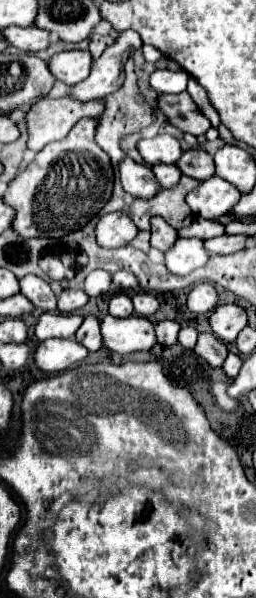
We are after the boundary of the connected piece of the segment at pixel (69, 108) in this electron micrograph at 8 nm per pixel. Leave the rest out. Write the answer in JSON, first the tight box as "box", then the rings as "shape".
{"box":[25,96,103,152],"shape":[[[69,96],[57,100],[41,98],[25,114],[29,132],[27,148],[39,152],[45,144],[63,140],[81,118],[97,118],[101,112],[103,112],[101,100],[77,102]]]}

